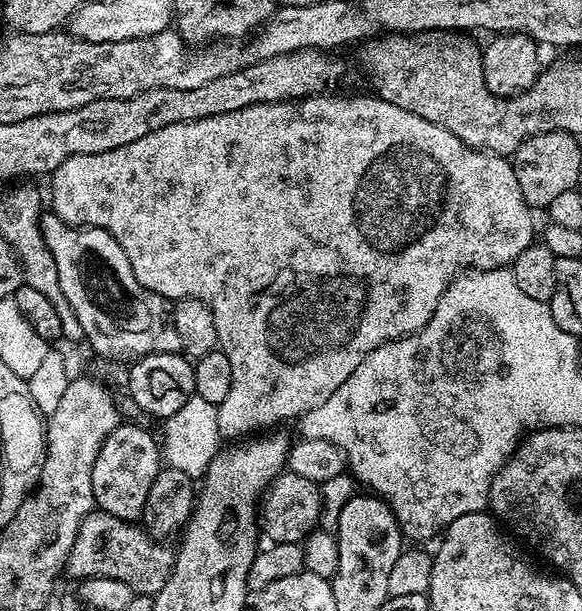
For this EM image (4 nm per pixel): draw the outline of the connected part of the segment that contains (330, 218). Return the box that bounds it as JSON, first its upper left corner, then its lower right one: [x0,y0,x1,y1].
[49,95,537,439]

